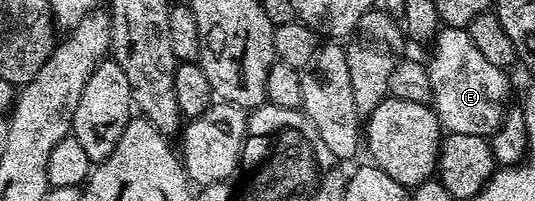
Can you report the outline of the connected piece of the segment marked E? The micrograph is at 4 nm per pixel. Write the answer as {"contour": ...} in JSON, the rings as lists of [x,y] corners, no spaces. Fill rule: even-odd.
{"contour":[[[449,26],[441,29],[431,43],[432,59],[426,62],[432,89],[430,105],[436,111],[436,118],[448,134],[465,134],[488,138],[500,127],[505,112],[504,101],[508,98],[508,78],[503,69],[493,66],[475,48],[467,29]]]}

